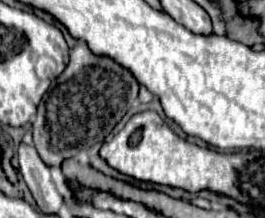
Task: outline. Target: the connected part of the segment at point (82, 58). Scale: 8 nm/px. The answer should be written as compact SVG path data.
M78 41L70 51L68 67L54 81L54 85L50 85L38 105L38 115L32 125L38 155L48 167L54 167L64 159L74 157L80 149L102 143L136 99L138 81L134 75L112 59L90 53L86 43Z

